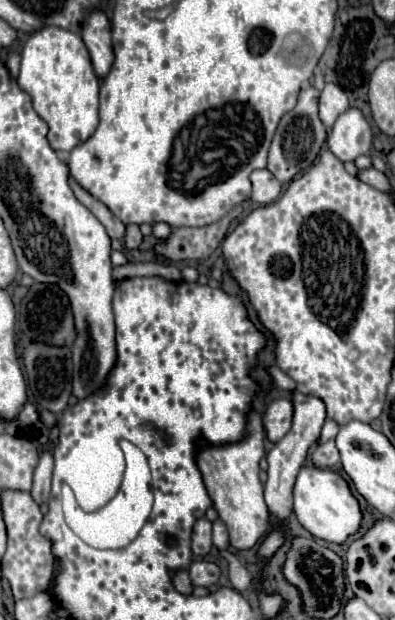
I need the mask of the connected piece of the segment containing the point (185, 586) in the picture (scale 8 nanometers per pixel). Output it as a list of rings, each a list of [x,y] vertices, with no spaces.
[[[178,570],[176,576],[174,576],[174,586],[180,594],[192,594],[192,582],[190,582],[190,576],[186,570]]]

